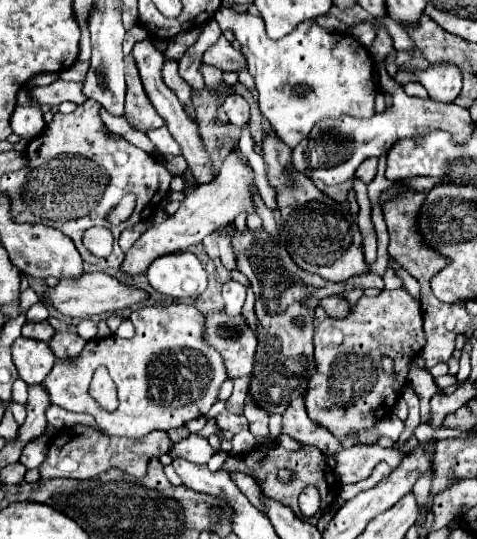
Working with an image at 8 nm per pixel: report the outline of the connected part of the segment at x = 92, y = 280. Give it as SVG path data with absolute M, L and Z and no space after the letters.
M84 273L78 281L60 281L54 289L48 291L46 299L64 315L70 317L88 317L88 315L100 315L106 311L120 311L132 305L142 303L144 299L148 299L150 295L144 289L138 289L130 283L118 281L116 277L110 277L106 273Z

